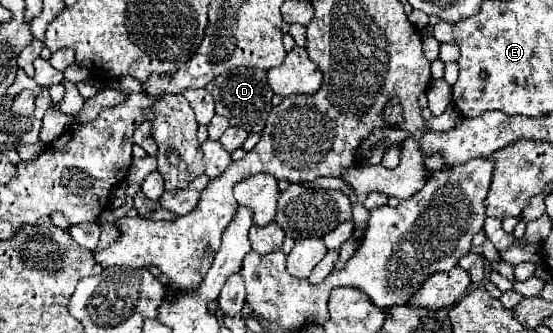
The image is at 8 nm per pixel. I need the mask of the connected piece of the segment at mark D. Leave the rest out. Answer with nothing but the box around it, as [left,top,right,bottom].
[205,69,273,133]

